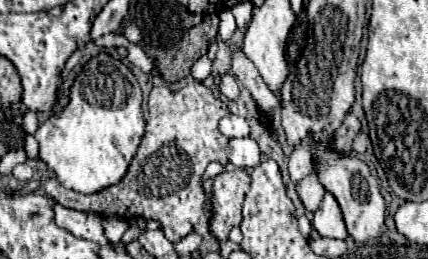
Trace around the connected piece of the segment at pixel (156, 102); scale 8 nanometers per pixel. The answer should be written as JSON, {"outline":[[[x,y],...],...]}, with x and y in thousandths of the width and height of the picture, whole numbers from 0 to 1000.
{"outline":[[[439,313],[425,344],[402,351],[397,336],[379,328],[379,336],[360,336],[350,351],[346,375],[346,467],[341,467],[341,514],[332,529],[332,552],[294,660],[294,676],[271,707],[257,714],[238,737],[224,745],[182,745],[168,730],[145,722],[145,707],[136,691],[107,691],[103,707],[103,737],[107,753],[117,753],[121,768],[131,768],[131,784],[140,784],[154,807],[178,807],[178,815],[220,815],[238,838],[280,838],[290,853],[304,853],[313,838],[332,838],[332,846],[364,846],[379,861],[383,907],[411,938],[421,931],[430,907],[444,900],[444,884],[467,853],[467,838],[477,830],[477,799],[481,799],[481,745],[477,722],[467,707],[467,683],[477,676],[481,645],[495,622],[509,622],[514,637],[533,637],[528,614],[528,552],[533,537],[509,506],[509,475],[523,444],[533,444],[533,405],[523,390],[514,390],[509,375],[500,375],[500,359],[477,336],[467,313]]]}

